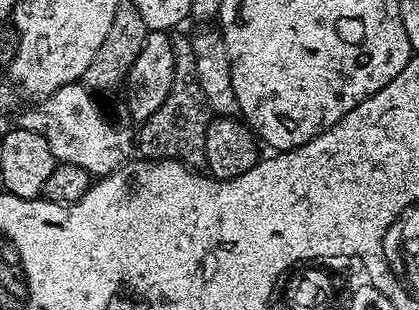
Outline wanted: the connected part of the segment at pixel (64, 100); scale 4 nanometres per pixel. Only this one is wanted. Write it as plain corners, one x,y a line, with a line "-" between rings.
83,83
64,85
50,96
32,103
29,109
22,110
18,125
21,129
41,133
46,143
50,143
50,151
57,162
74,163
99,179
129,160
128,148
133,148
134,141
104,118
99,103
92,97
95,97
93,90

